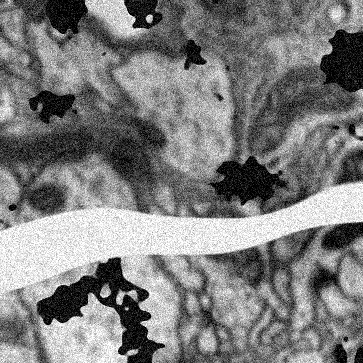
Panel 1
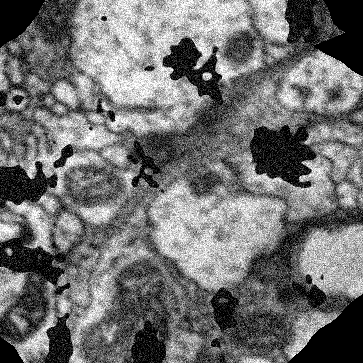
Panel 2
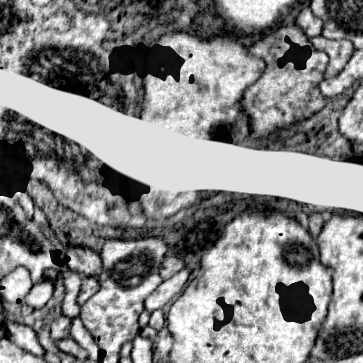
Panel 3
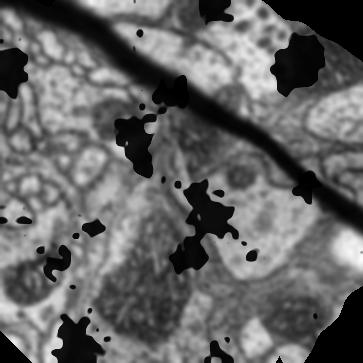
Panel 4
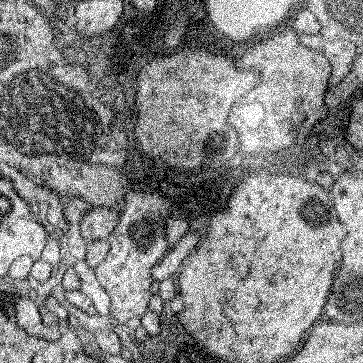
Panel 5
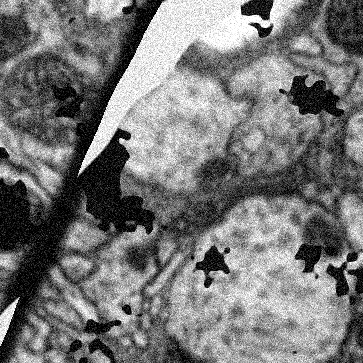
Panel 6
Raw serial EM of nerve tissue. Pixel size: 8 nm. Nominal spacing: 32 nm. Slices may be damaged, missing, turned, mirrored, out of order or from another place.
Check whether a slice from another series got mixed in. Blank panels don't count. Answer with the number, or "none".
none

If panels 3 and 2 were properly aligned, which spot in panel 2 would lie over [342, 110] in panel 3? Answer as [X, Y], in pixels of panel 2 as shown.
[297, 110]

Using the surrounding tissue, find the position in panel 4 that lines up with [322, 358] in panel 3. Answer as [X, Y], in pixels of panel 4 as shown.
[170, 13]

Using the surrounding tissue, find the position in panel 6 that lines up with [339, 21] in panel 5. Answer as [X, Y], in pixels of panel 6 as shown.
[343, 46]

